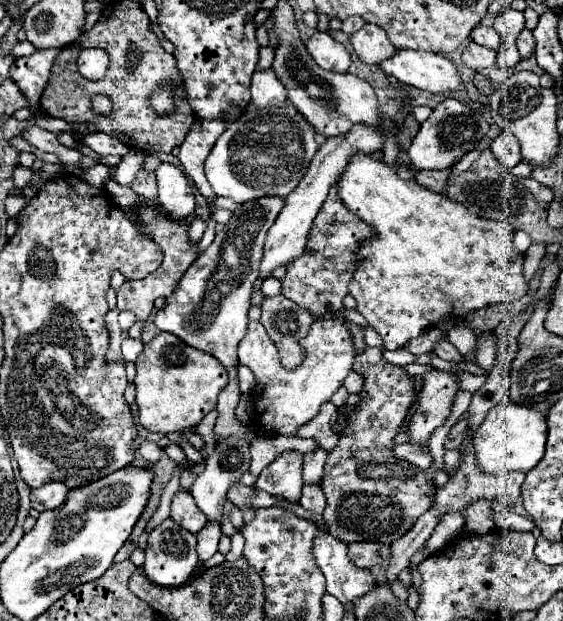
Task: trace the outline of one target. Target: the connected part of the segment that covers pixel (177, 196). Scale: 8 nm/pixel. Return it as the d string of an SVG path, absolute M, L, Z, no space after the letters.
M161 163L155 175L157 175L159 203L163 213L173 221L185 221L195 211L193 191L187 183L185 173L171 163Z

